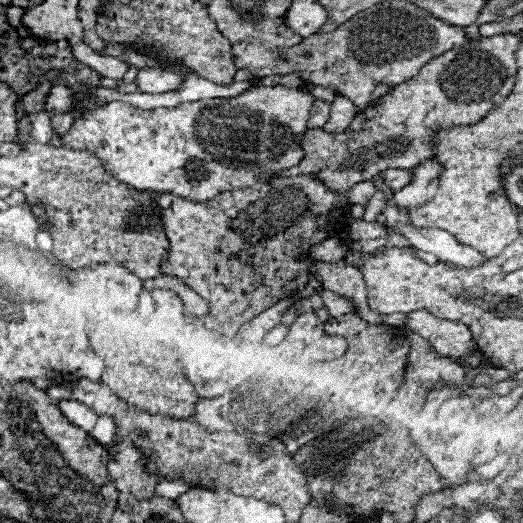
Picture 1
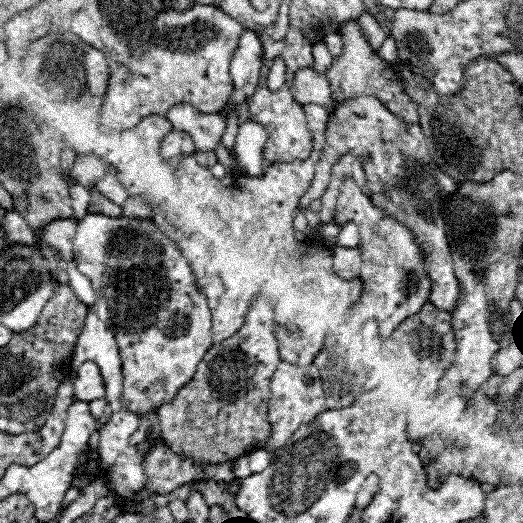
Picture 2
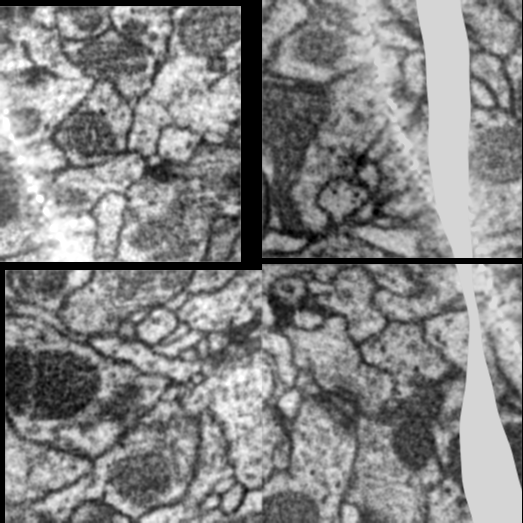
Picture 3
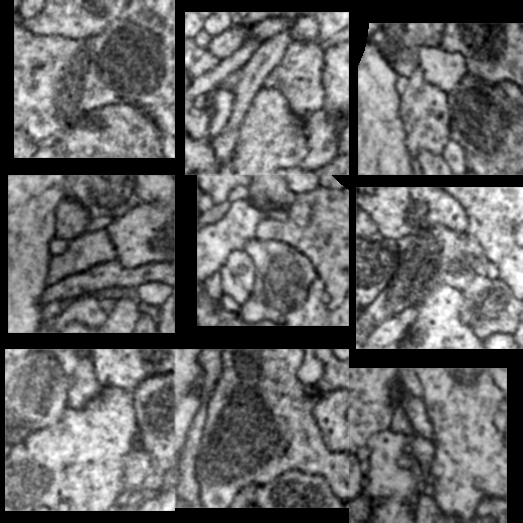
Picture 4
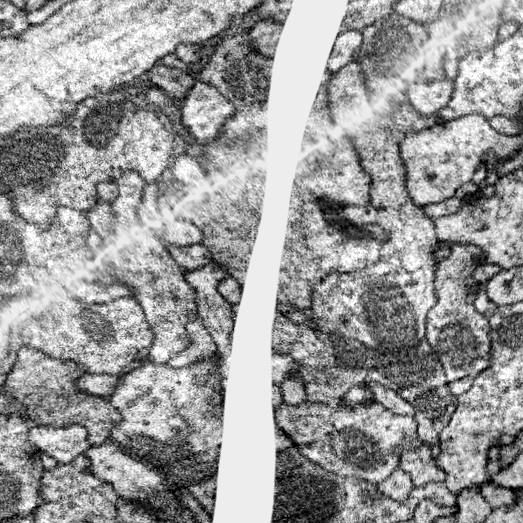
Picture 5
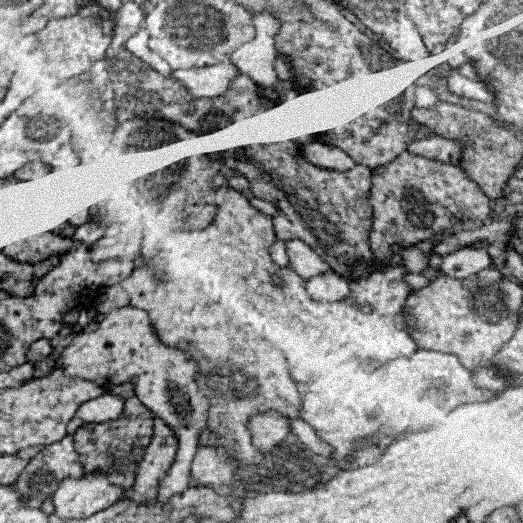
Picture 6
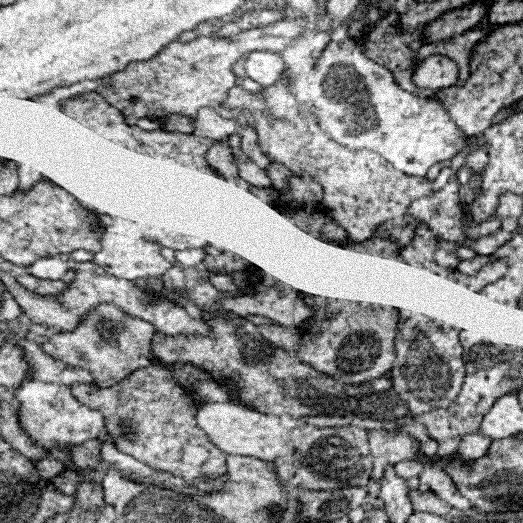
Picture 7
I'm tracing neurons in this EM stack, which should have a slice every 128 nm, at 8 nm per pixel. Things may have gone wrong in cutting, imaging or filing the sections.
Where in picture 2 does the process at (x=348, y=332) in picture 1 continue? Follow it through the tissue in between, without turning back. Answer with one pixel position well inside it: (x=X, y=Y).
(x=403, y=180)

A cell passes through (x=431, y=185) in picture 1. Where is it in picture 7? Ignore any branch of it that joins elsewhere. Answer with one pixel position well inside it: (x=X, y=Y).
(x=224, y=283)

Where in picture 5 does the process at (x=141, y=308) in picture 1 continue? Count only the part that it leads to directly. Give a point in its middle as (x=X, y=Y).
(x=387, y=309)

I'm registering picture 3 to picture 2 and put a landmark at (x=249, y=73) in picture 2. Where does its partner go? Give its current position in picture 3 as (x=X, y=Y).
(x=324, y=235)

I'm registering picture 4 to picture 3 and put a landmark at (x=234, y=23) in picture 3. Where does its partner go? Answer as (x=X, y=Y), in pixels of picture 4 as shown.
(x=289, y=261)

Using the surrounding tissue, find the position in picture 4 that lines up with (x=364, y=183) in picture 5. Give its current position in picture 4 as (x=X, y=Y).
(x=65, y=365)

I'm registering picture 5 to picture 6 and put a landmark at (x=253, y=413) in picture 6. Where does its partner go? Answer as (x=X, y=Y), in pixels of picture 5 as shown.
(x=222, y=121)

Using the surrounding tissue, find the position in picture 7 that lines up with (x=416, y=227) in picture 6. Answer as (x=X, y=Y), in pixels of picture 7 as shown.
(x=103, y=308)

